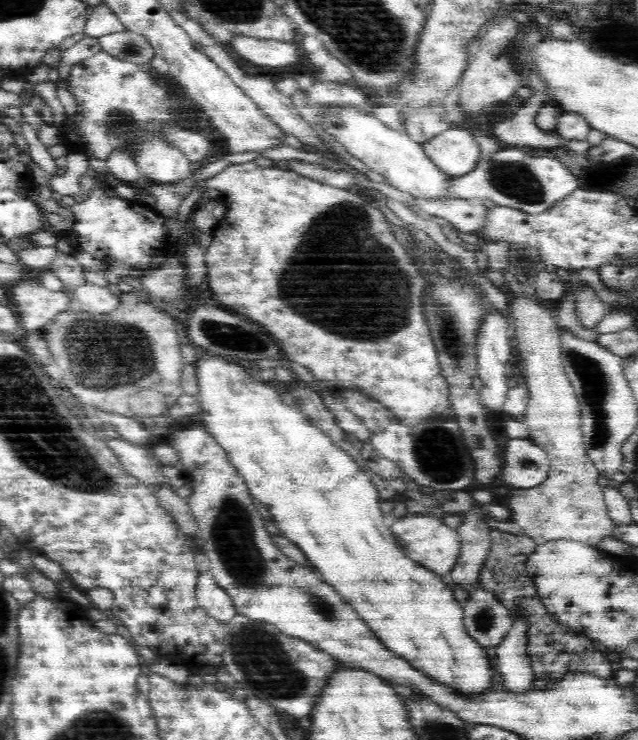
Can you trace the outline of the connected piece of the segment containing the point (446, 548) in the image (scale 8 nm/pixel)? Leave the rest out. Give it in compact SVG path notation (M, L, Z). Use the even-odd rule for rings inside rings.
M422 513L406 514L396 520L391 519L388 526L402 550L406 552L406 556L410 556L414 562L434 570L440 576L446 575L456 566L458 556L460 556L460 536L456 530L449 528L438 516Z

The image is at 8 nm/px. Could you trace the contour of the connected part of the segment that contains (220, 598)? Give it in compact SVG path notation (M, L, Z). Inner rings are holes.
M199 573L196 583L196 598L200 608L203 608L208 616L227 623L238 613L234 603L226 590L214 582L214 577L207 573Z

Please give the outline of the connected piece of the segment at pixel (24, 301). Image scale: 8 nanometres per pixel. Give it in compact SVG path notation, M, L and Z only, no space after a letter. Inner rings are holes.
M25 275L20 283L11 289L14 312L20 326L26 332L38 331L48 326L62 312L68 311L75 300L72 292L47 290L38 276Z

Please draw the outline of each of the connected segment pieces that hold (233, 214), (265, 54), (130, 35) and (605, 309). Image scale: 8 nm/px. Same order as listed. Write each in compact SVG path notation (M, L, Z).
M250 161L242 164L234 164L226 167L222 172L216 174L209 179L204 179L204 182L200 182L198 186L212 186L219 191L219 197L222 198L222 202L228 204L227 212L222 216L221 219L218 219L218 224L214 224L214 228L210 228L210 244L206 244L206 282L204 284L204 289L208 292L207 300L213 302L222 308L226 308L228 311L244 317L247 321L250 321L254 324L258 324L262 328L262 331L266 332L266 335L271 336L274 339L274 344L278 345L278 351L282 353L282 357L287 357L298 364L302 364L308 372L314 375L314 379L321 385L324 386L326 392L330 392L332 396L344 396L346 392L355 392L356 395L366 395L368 399L376 400L382 406L386 407L386 410L390 411L390 414L394 415L398 422L409 426L414 427L420 424L420 420L428 418L431 416L434 418L434 414L443 415L444 410L450 406L450 392L447 389L446 377L442 376L442 369L439 367L439 360L437 355L437 350L431 335L431 329L427 325L427 321L424 319L423 308L421 297L423 296L423 290L425 288L425 281L420 275L419 270L411 263L411 260L408 259L407 253L403 251L402 247L399 247L398 239L394 238L394 235L390 232L390 223L386 220L386 216L377 208L377 206L368 200L364 200L360 196L352 193L348 189L334 188L327 184L322 184L314 179L302 176L294 170L288 169L279 169L278 167L261 167L256 165L255 161Z
M232 36L230 40L234 51L244 60L250 60L258 66L272 66L272 68L284 68L284 66L296 66L300 60L305 59L300 56L298 48L293 43L280 42L278 40L260 40L259 38L250 38L249 36Z
M113 32L98 38L103 51L121 60L146 67L155 60L157 53L146 37L132 32Z
M583 284L583 288L576 294L576 305L582 327L592 331L595 331L604 316L614 310L612 305L600 301L594 289L586 284Z

